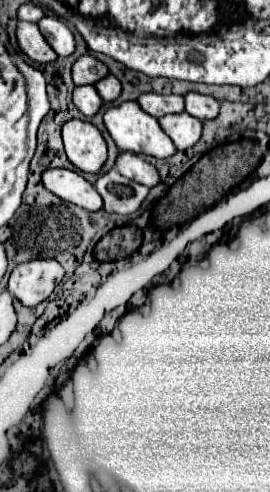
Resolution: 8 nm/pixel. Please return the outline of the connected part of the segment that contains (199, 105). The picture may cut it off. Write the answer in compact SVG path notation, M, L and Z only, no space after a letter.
M198 92L186 94L186 112L202 122L214 120L220 112L220 104L212 96L204 96Z

